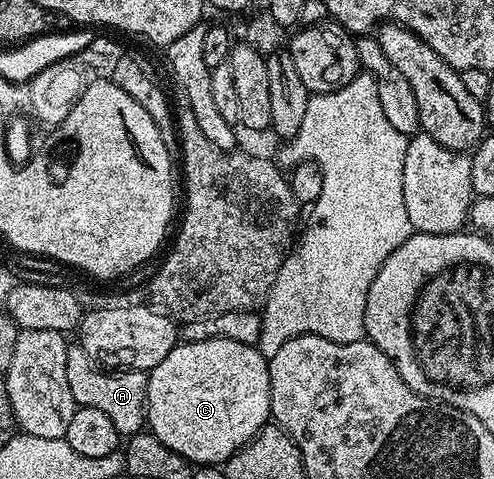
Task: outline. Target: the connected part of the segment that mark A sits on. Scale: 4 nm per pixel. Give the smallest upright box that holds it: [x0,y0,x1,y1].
[65,345,148,437]

